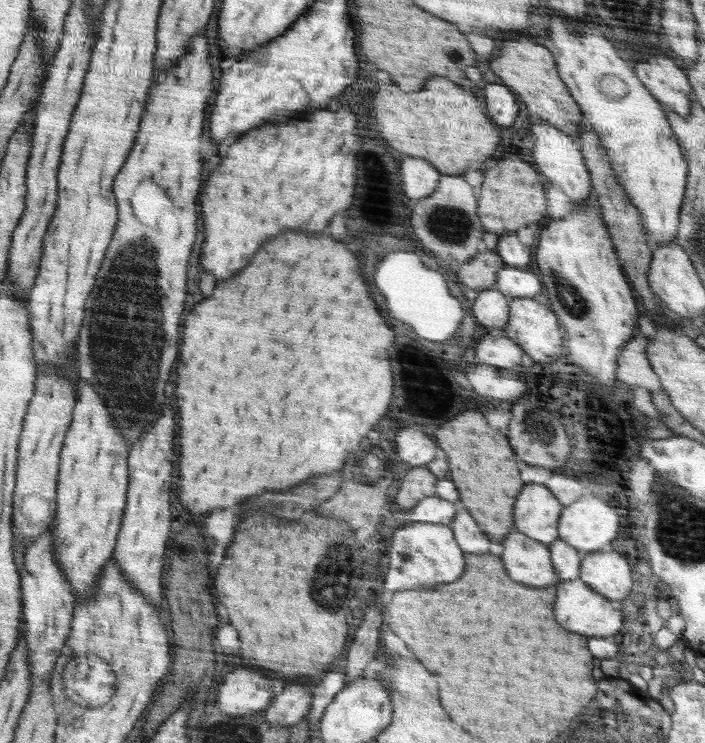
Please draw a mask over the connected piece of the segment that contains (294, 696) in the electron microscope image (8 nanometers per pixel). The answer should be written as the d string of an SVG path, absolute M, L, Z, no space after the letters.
M288 684L280 696L276 696L271 706L264 709L266 722L270 726L292 726L298 724L308 714L314 700L314 691L306 685Z

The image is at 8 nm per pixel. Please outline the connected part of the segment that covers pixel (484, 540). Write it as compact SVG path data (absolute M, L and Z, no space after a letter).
M468 511L455 515L454 522L449 524L454 530L455 540L464 552L478 554L478 552L488 552L492 540L477 525Z

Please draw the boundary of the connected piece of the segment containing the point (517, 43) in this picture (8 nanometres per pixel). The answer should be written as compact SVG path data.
M508 38L500 44L500 54L490 60L490 70L500 78L531 113L536 113L553 127L577 138L583 122L579 103L571 95L558 71L557 61L544 46L534 44L528 38Z

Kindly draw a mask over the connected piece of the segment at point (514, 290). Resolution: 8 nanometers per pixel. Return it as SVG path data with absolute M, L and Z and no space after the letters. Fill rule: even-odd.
M508 266L498 272L494 288L509 298L526 298L526 296L534 298L534 294L542 290L542 284L530 270Z

